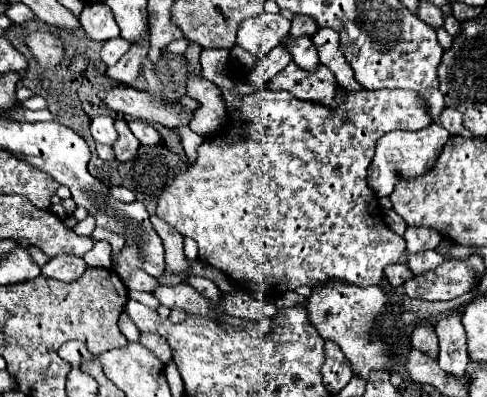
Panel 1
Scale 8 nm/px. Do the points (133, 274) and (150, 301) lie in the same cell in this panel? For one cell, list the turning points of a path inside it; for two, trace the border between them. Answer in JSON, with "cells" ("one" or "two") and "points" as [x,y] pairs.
{"cells":"two","points":[[128,290],[152,293]]}

